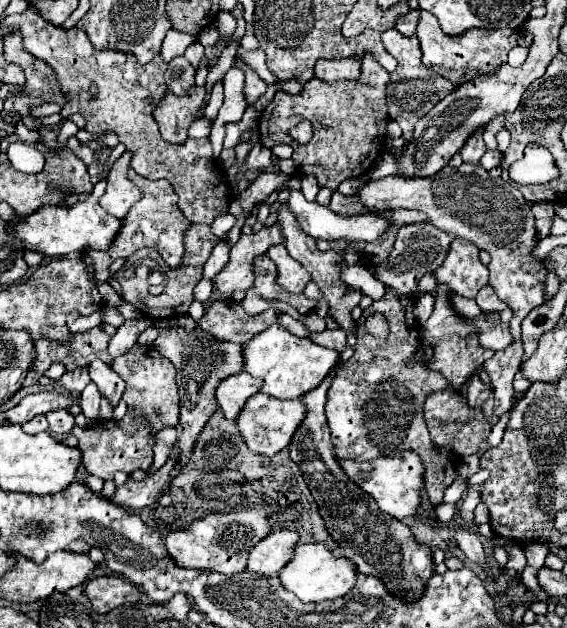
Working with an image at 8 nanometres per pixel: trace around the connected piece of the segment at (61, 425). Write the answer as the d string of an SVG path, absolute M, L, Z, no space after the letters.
M60 409L60 411L50 411L46 415L48 423L50 423L50 431L54 435L68 435L70 429L74 427L74 417L66 411L66 409Z

